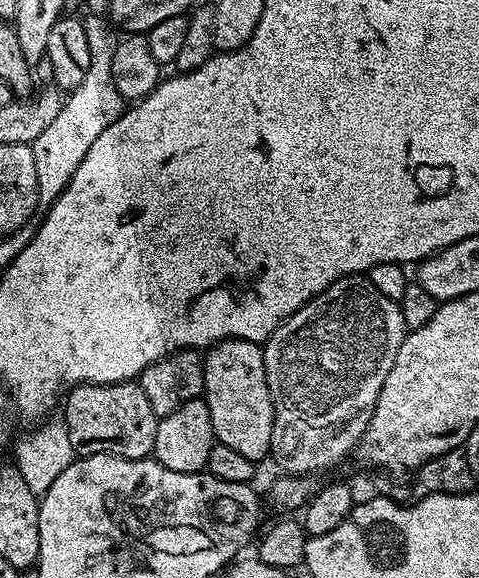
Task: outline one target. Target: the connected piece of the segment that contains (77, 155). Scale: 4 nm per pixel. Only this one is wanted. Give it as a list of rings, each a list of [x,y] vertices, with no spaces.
[[[87,16],[82,19],[85,36],[89,36],[89,72],[85,72],[85,80],[66,95],[61,112],[37,136],[37,140],[30,143],[33,152],[33,164],[37,164],[37,188],[39,189],[40,211],[46,212],[61,196],[65,184],[77,172],[77,164],[85,160],[85,152],[89,152],[93,140],[123,115],[125,100],[117,92],[113,84],[113,52],[117,48],[119,38],[110,30],[112,27],[99,16]]]

